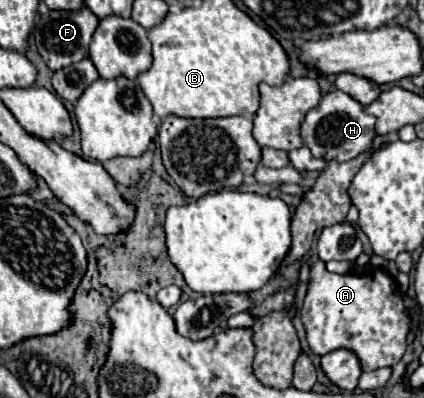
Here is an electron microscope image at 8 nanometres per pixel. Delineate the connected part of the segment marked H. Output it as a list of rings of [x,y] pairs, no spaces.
[[[331,89],[325,93],[317,107],[313,107],[305,121],[301,123],[301,137],[303,143],[311,149],[313,157],[327,159],[327,161],[349,161],[355,159],[359,153],[365,153],[371,149],[375,139],[375,117],[365,113],[365,107],[359,105],[353,97],[339,89]]]

